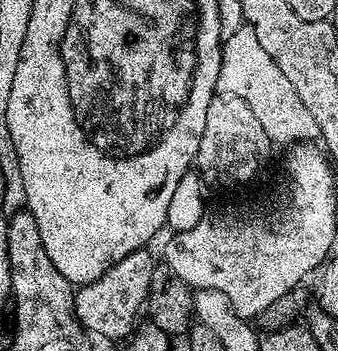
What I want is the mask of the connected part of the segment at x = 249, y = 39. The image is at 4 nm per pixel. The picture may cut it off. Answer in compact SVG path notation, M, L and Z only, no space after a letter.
M245 24L233 36L224 39L221 70L218 72L215 88L216 93L235 95L245 100L274 145L291 146L319 133L312 114L289 84L288 77L262 47L256 30L251 26Z

